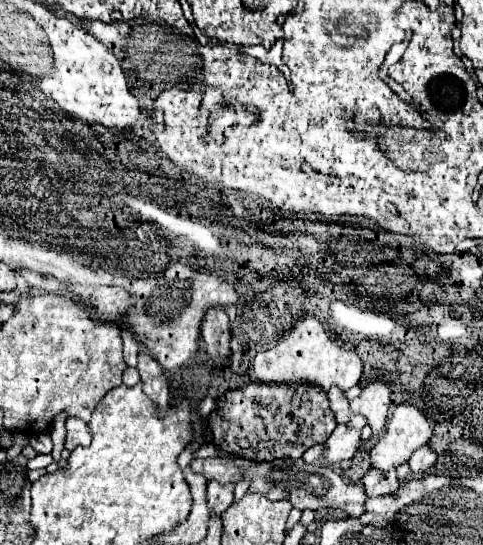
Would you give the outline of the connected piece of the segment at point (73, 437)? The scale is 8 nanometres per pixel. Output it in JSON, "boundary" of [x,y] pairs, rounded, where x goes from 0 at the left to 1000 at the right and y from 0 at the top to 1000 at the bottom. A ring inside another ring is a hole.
{"boundary":[[[139,767],[139,804],[135,804],[135,822],[147,829],[159,818],[180,818],[188,807],[184,785],[172,771],[159,767]]]}

